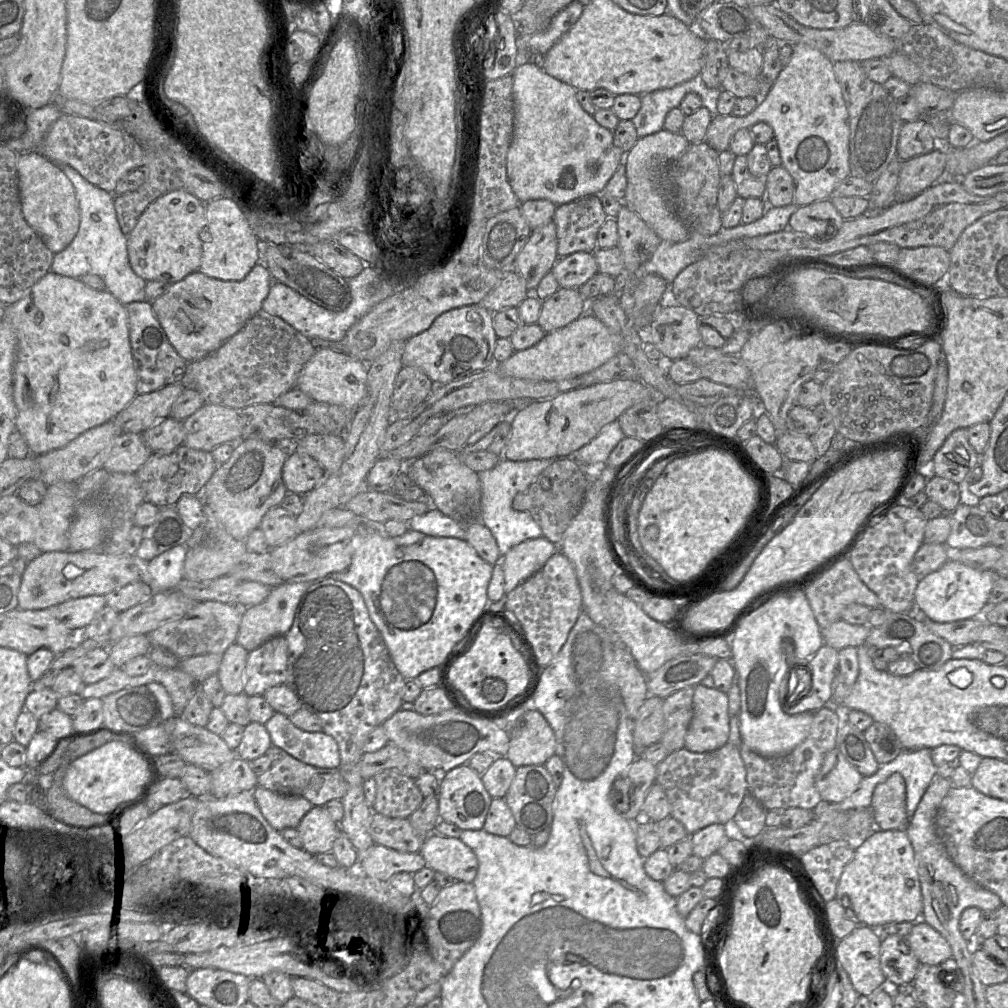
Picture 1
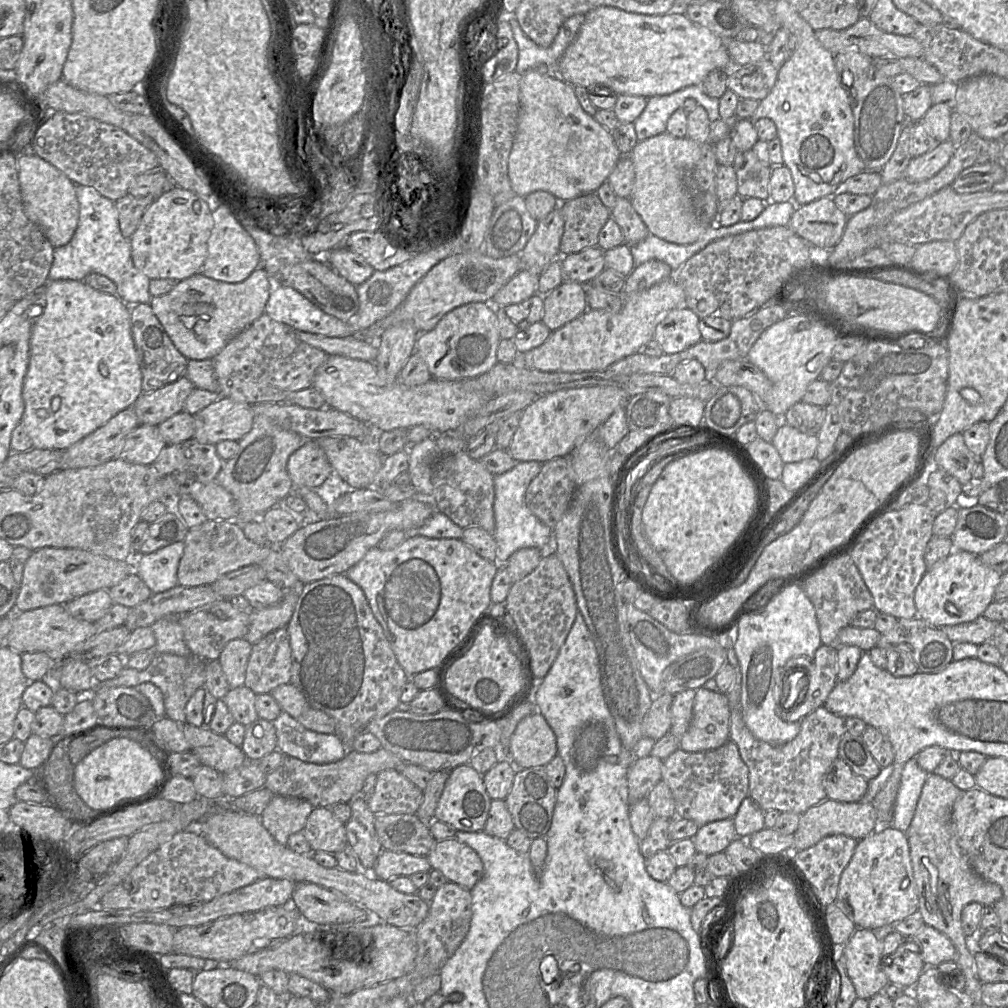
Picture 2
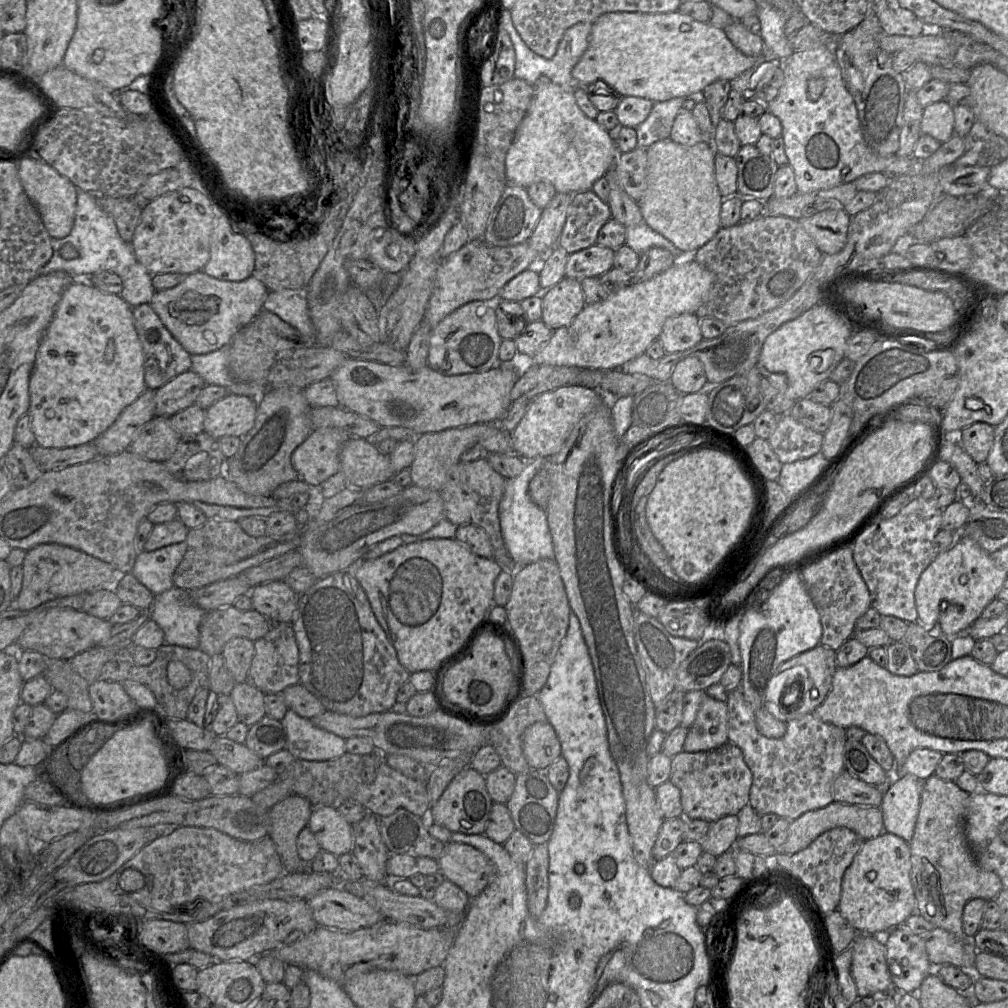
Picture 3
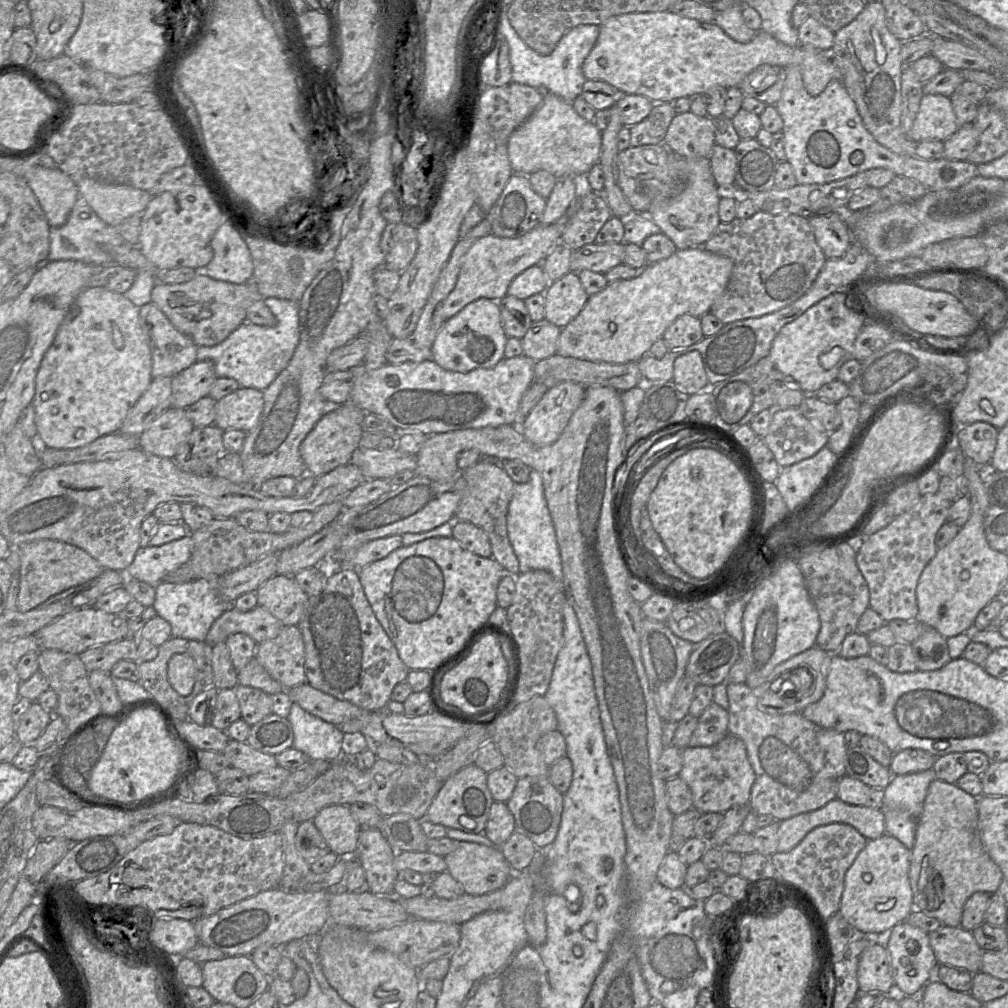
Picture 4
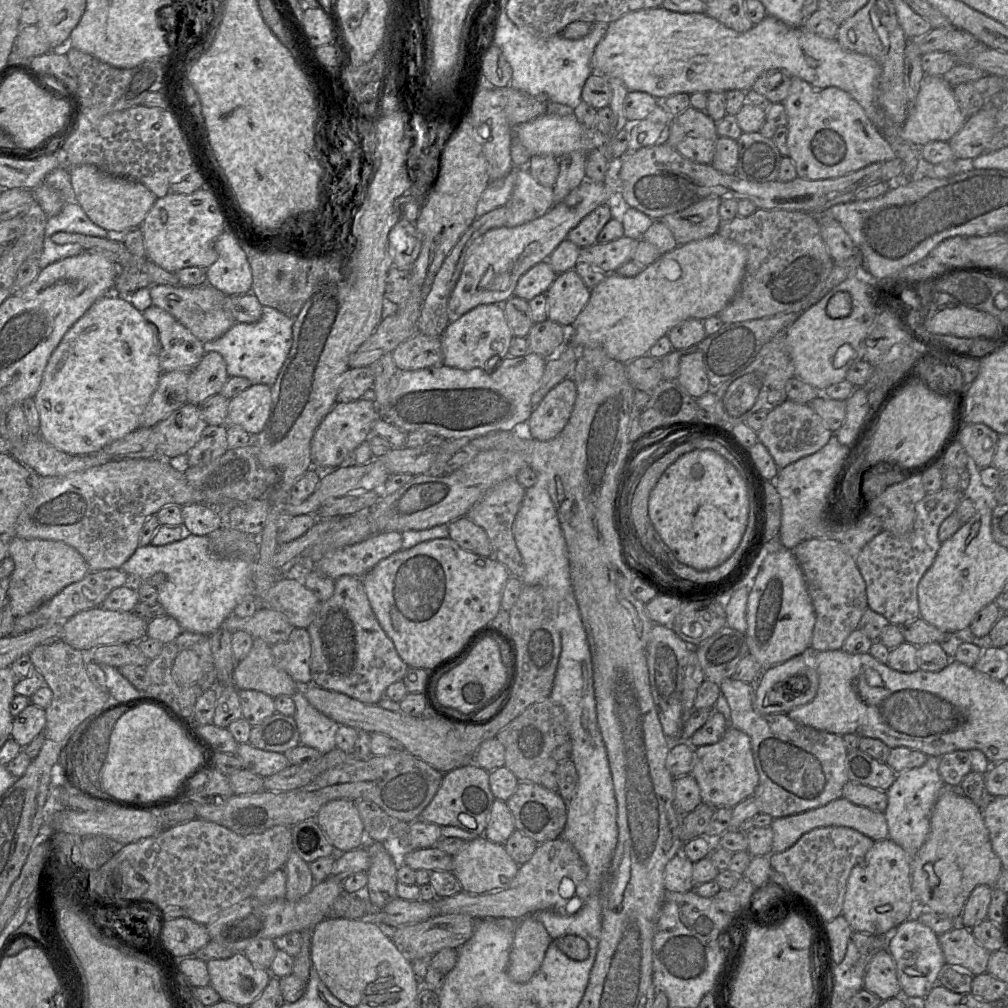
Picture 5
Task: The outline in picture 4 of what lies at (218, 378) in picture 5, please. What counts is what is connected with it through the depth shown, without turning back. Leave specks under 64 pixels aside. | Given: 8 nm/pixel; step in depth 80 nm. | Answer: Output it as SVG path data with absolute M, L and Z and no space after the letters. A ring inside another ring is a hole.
M211 360L196 361L173 376L171 407L185 409L208 393L217 379Z

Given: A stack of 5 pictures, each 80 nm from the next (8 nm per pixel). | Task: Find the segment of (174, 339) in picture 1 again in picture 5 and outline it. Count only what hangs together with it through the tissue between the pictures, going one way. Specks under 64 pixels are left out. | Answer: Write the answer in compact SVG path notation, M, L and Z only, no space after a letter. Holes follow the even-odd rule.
M208 283L199 286L171 286L155 284L150 286L152 304L166 310L203 343L225 334L235 323L230 311L225 308L228 295Z

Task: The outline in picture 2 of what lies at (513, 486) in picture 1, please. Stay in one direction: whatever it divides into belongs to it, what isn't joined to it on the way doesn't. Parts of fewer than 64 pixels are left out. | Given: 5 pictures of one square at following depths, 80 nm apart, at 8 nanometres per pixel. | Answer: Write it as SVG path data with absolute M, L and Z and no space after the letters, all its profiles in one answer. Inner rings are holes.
M537 461L517 462L509 471L494 475L494 518L496 561L505 564L510 556L521 548L534 547L547 551L553 545L553 531L541 522L525 504L525 492L532 479L540 472L543 463Z

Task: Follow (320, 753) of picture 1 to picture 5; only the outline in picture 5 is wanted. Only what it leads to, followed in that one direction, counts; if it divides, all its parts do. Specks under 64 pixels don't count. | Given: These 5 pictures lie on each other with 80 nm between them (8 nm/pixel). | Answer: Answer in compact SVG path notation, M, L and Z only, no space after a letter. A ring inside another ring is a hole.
M300 689L292 695L300 744L317 749L323 755L336 748L339 724L314 708Z

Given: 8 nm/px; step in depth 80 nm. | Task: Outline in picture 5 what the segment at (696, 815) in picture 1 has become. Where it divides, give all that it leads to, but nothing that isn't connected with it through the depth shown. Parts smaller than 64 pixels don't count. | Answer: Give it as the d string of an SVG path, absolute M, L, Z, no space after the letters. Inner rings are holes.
M729 726L717 743L695 748L695 764L690 774L698 783L704 804L715 808L733 808L751 797L758 785L759 774L752 754L750 737Z

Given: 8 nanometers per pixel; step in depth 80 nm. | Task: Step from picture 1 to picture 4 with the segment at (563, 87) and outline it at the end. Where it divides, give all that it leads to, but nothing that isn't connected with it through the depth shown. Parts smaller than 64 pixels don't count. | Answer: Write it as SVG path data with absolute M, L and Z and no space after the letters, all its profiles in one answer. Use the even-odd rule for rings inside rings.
M544 92L540 106L510 134L507 140L508 159L512 171L523 175L546 170L556 178L568 175L568 177L582 177L584 179L591 167L599 162L600 150L601 132L594 122L589 122L579 116L571 102L547 92Z

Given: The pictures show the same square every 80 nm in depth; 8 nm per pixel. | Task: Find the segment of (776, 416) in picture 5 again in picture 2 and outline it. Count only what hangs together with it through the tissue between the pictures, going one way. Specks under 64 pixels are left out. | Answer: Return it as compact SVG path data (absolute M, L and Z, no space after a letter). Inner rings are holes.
M780 420L771 443L786 464L815 457L818 437L802 433Z

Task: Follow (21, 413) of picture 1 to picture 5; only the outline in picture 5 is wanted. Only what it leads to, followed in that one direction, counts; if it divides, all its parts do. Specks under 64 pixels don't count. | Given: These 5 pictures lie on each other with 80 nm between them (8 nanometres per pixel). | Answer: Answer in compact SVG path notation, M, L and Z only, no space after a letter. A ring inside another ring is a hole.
M115 293L101 297L69 328L48 360L40 387L33 397L40 417L39 435L49 445L69 454L97 453L104 446L139 428L140 416L156 390L162 373L159 360L159 342L153 325L144 318L141 311L132 305L128 297Z

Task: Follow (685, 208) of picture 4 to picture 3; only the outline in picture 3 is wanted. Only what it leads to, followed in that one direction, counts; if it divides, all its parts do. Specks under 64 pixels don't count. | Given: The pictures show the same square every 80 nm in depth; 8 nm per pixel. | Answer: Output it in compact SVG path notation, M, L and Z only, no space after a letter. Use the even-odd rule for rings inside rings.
M670 138L646 148L646 189L637 202L645 223L671 241L681 252L695 252L721 228L723 197L715 178L715 149L711 140L687 146Z

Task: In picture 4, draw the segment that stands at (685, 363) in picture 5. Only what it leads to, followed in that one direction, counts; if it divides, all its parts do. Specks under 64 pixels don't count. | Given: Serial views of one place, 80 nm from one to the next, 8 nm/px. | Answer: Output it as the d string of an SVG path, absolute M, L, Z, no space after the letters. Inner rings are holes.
M698 351L683 354L675 360L672 381L688 396L710 388L702 357Z

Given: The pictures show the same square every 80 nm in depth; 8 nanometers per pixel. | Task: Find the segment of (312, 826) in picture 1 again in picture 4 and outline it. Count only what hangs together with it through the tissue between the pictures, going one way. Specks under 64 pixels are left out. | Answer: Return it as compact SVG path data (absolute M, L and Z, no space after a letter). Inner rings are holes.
M346 805L324 807L313 818L330 851L339 857L354 856L361 826Z

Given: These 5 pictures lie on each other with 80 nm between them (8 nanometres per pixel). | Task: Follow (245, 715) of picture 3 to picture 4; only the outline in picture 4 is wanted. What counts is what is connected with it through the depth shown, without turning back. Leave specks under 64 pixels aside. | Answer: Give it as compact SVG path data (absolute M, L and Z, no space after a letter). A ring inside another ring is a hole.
M237 685L235 687L238 698L241 719L253 726L272 713L271 696L260 689Z

